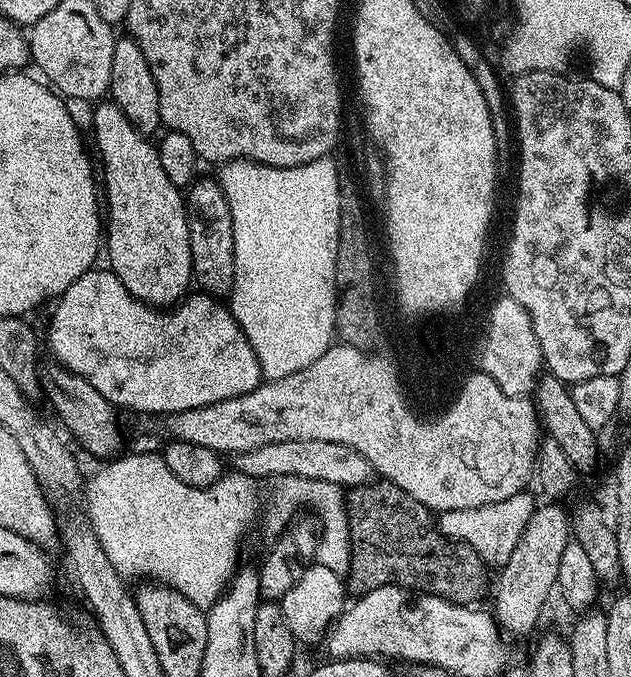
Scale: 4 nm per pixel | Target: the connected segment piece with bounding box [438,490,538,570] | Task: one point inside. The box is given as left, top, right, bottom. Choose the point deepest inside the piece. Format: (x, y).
(492, 531)

